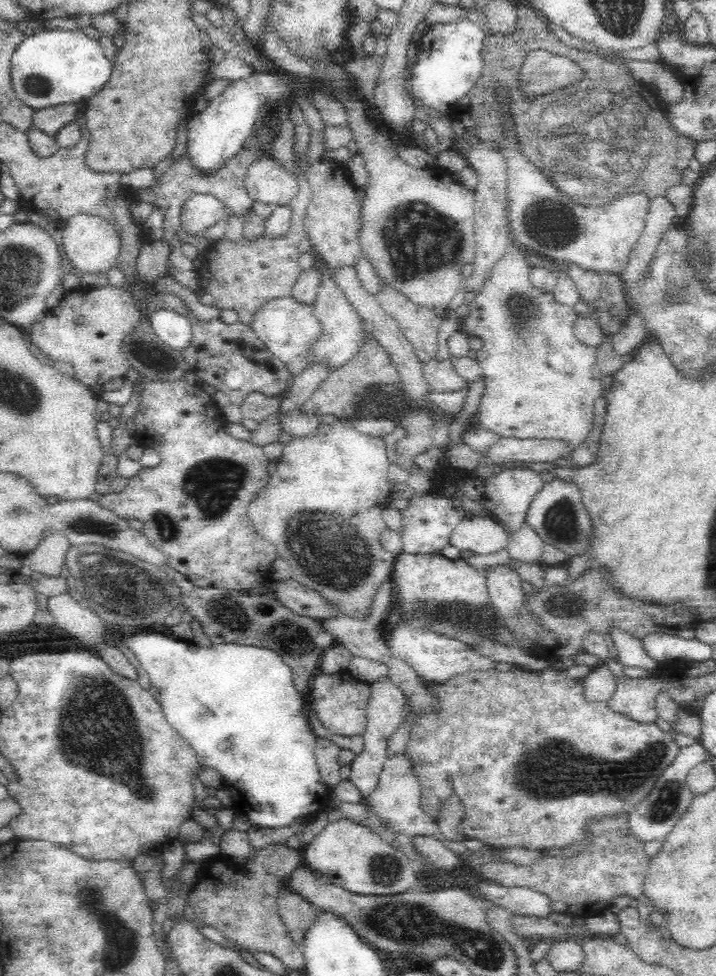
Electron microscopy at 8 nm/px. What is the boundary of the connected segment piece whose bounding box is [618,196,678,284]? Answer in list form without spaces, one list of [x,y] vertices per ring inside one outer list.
[[[666,196],[652,198],[648,220],[646,220],[646,228],[644,228],[640,240],[636,242],[636,246],[632,248],[626,266],[618,274],[618,278],[622,280],[622,284],[626,284],[626,282],[630,284],[630,282],[642,278],[642,272],[644,272],[646,264],[652,260],[652,254],[656,252],[656,246],[658,246],[662,234],[672,224],[678,224],[676,210],[674,210],[672,202]]]

